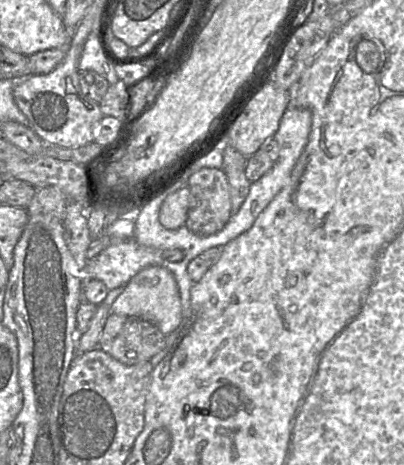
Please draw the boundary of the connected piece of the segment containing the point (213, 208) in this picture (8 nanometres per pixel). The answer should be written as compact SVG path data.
M202 168L188 180L190 190L186 227L206 237L221 231L231 217L228 178L222 169Z

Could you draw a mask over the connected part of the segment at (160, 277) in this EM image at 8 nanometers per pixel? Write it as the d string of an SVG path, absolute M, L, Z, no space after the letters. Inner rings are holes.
M157 265L142 269L124 286L123 292L111 305L110 313L152 322L165 336L175 331L181 324L182 310L179 288L173 274Z

